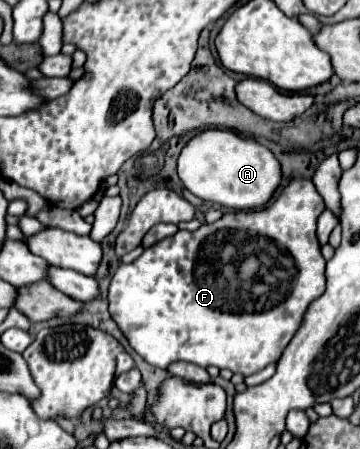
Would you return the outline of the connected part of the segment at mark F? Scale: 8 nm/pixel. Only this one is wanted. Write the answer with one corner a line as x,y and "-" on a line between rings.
294,178
280,192
280,196
274,200
272,206
266,206
262,210
252,210
252,212
230,212
230,214
224,214
218,222
214,222
214,224
202,224
196,232
178,230
174,236
164,238
164,240
156,242
150,248
144,248
144,252
140,254
140,258
136,258
134,262
120,264
118,266
118,270
114,272
114,276
110,280
110,288
108,288
108,312
114,318
114,322
118,324
120,332
128,338
130,346
148,364
158,366
158,368
168,368
172,362
184,360
184,362
198,364
202,368
208,368
208,366
214,364
218,368
228,368
232,372
240,372
244,376
250,376
250,374
266,368
268,364
276,364
278,358
282,356
284,348
288,346
288,342
292,340
292,336
296,334
296,330
300,328
306,308
318,296
322,296
324,294
324,288
326,288
326,278
324,278
326,260
320,254
320,244
318,244
318,238
316,238
316,220
324,212
324,208
326,208
324,206
324,200
316,192
312,180

